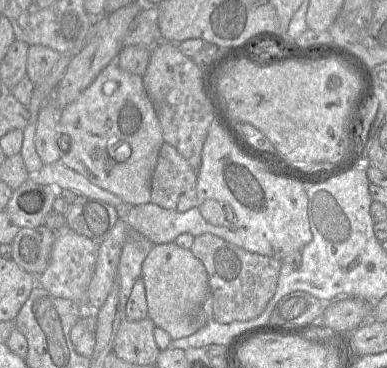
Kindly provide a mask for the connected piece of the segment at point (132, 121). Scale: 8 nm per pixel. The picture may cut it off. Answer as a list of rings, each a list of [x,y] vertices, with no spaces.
[[[116,61],[58,113],[60,161],[92,184],[120,197],[126,206],[150,203],[152,175],[164,142],[143,77],[122,70]]]

